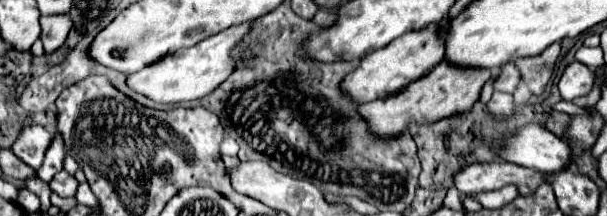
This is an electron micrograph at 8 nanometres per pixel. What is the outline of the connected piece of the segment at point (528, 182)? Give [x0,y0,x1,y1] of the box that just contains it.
[453,161,545,195]

